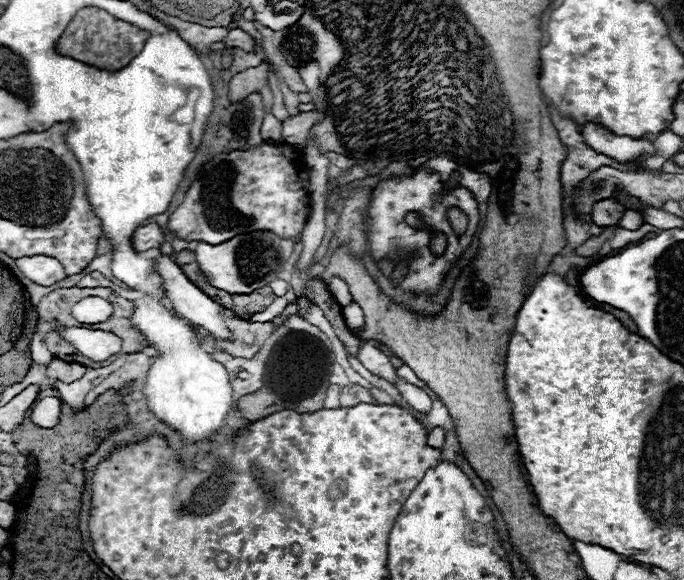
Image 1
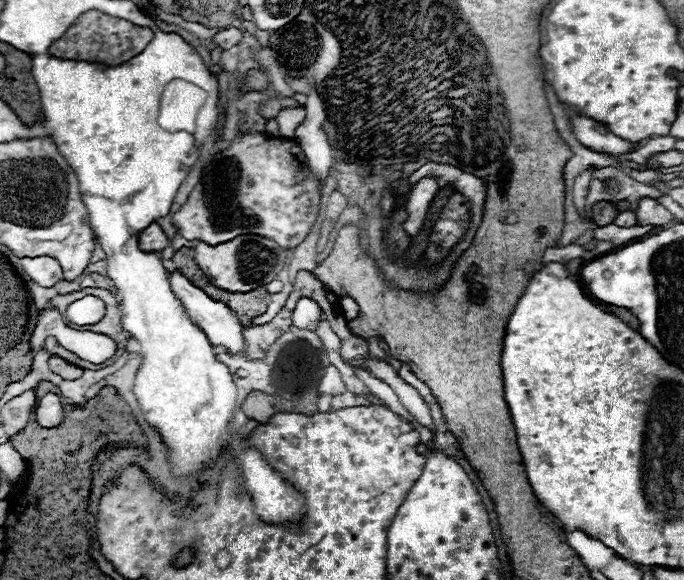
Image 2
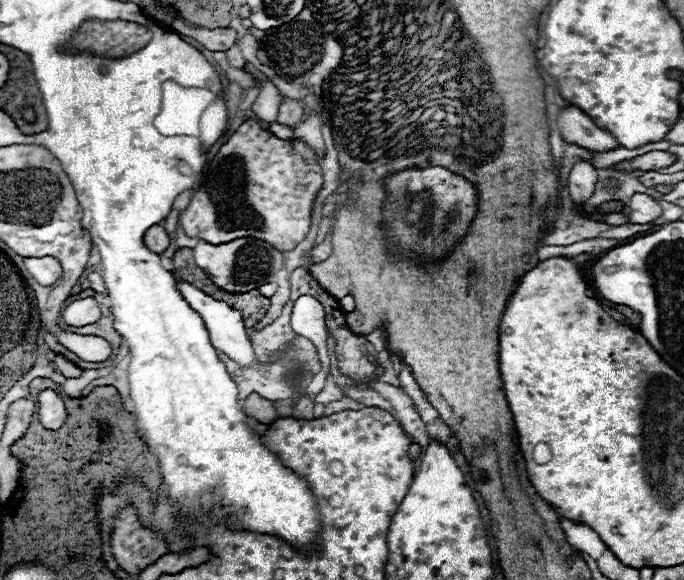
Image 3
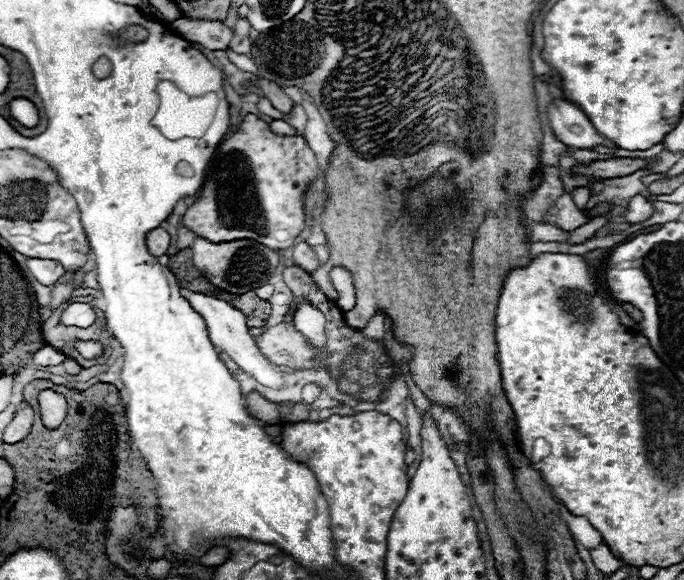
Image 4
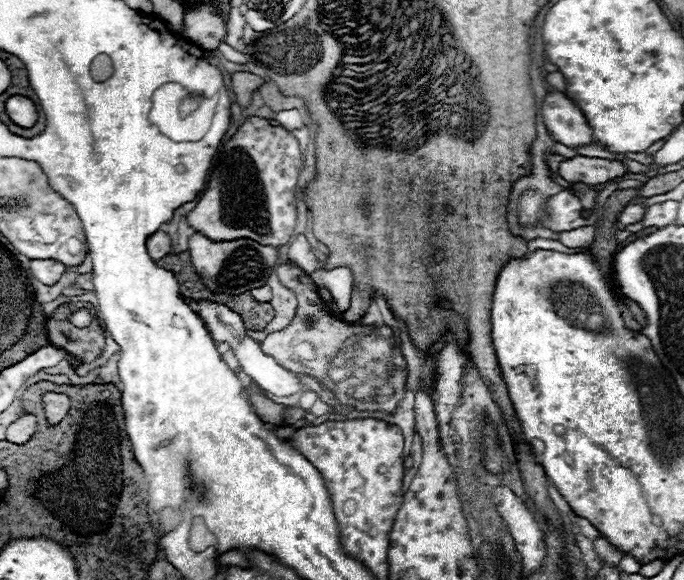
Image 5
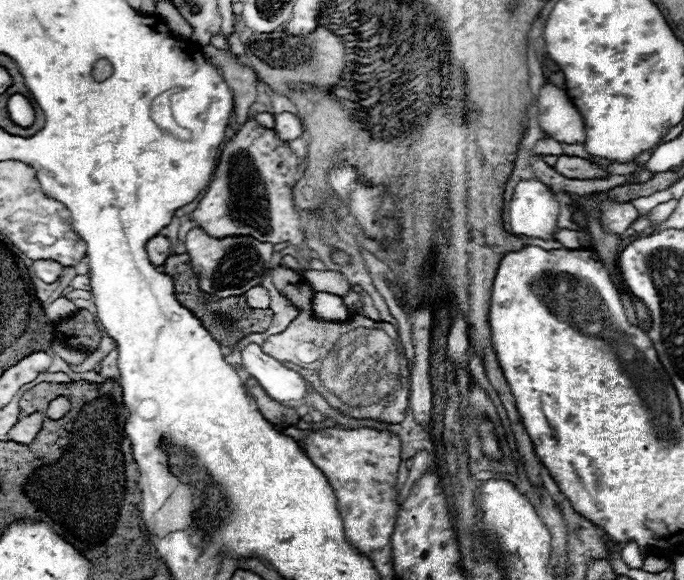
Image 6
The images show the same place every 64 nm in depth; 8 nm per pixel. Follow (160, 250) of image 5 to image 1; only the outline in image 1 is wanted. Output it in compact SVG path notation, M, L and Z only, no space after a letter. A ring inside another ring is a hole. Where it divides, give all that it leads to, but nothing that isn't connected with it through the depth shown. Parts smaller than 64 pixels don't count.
M146 224L134 230L132 234L132 248L136 252L144 252L150 248L158 248L164 240L164 232L158 224Z

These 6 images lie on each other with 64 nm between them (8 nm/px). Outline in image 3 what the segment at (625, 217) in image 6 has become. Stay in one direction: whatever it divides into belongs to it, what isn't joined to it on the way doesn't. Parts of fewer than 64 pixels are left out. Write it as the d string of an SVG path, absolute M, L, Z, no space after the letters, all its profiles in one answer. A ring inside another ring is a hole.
M634 194L630 200L630 222L632 224L648 224L662 216L660 204L646 194Z

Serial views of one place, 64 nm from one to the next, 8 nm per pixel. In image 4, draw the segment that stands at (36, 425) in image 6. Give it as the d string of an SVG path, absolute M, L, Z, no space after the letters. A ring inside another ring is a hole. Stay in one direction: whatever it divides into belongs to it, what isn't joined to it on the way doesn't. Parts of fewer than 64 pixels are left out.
M22 404L22 406L14 412L12 422L6 426L2 442L6 442L6 444L16 444L16 442L24 440L24 438L28 436L28 432L30 432L32 424L34 424L34 410L32 410L30 404Z

